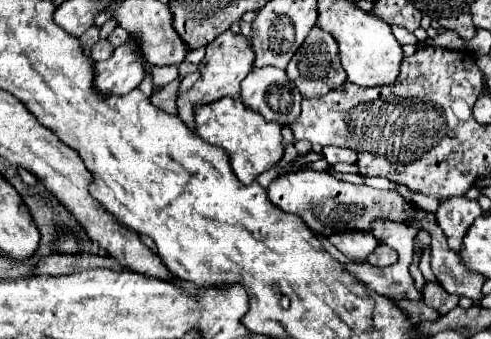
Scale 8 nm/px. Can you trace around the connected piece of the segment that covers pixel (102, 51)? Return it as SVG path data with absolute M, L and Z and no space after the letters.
M99 40L93 48L91 48L91 58L97 62L97 60L105 60L105 58L111 58L113 54L113 44L109 44L109 40Z

